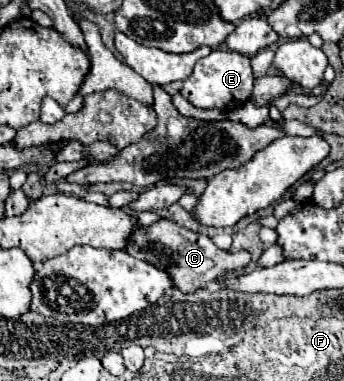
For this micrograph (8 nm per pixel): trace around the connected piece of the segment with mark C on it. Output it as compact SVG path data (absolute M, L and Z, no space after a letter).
M160 220L148 228L150 236L146 236L146 232L138 232L138 236L134 236L134 240L130 240L126 246L126 252L134 258L150 260L150 264L158 264L158 268L166 268L166 272L174 276L174 286L182 292L196 292L200 288L206 288L214 276L224 276L228 270L240 270L250 262L248 252L230 254L226 250L220 250L208 236L186 230L176 222Z

